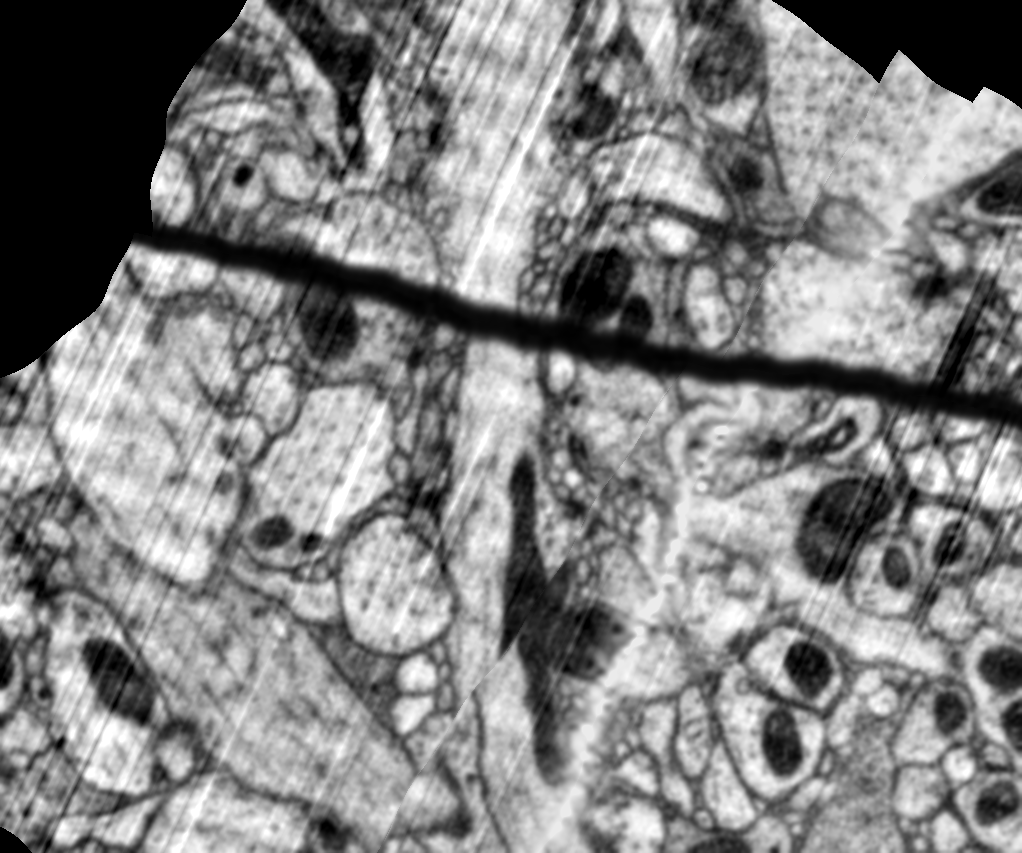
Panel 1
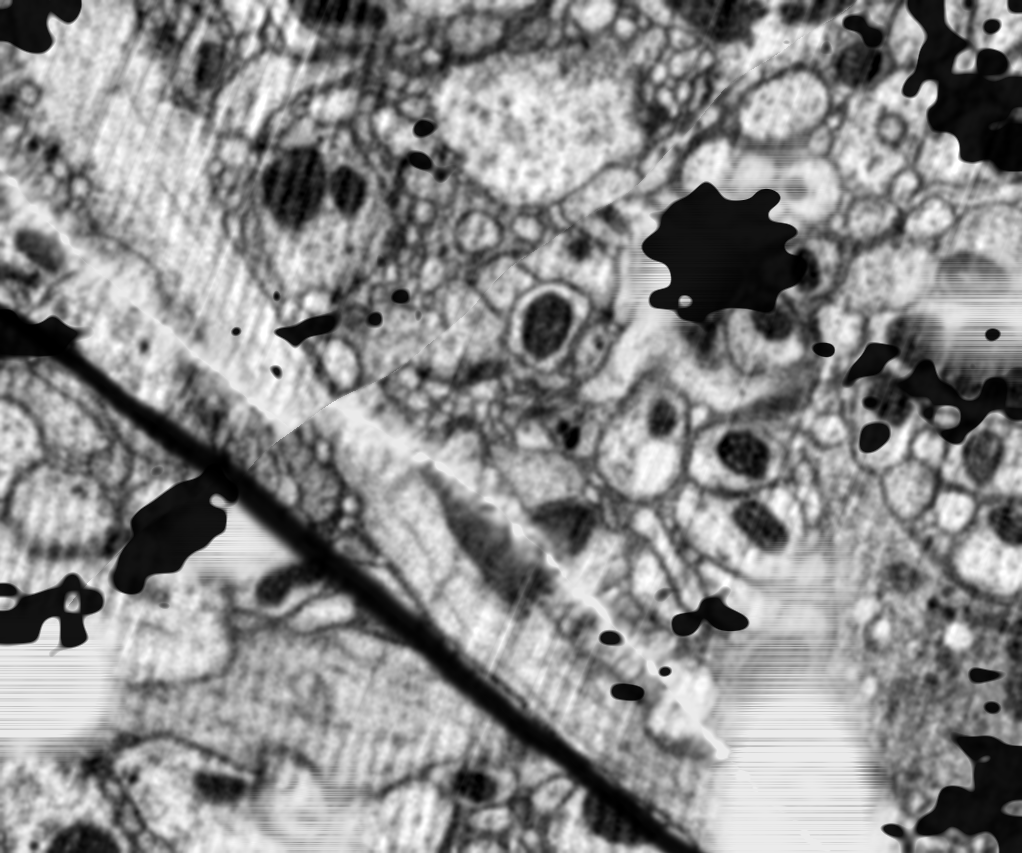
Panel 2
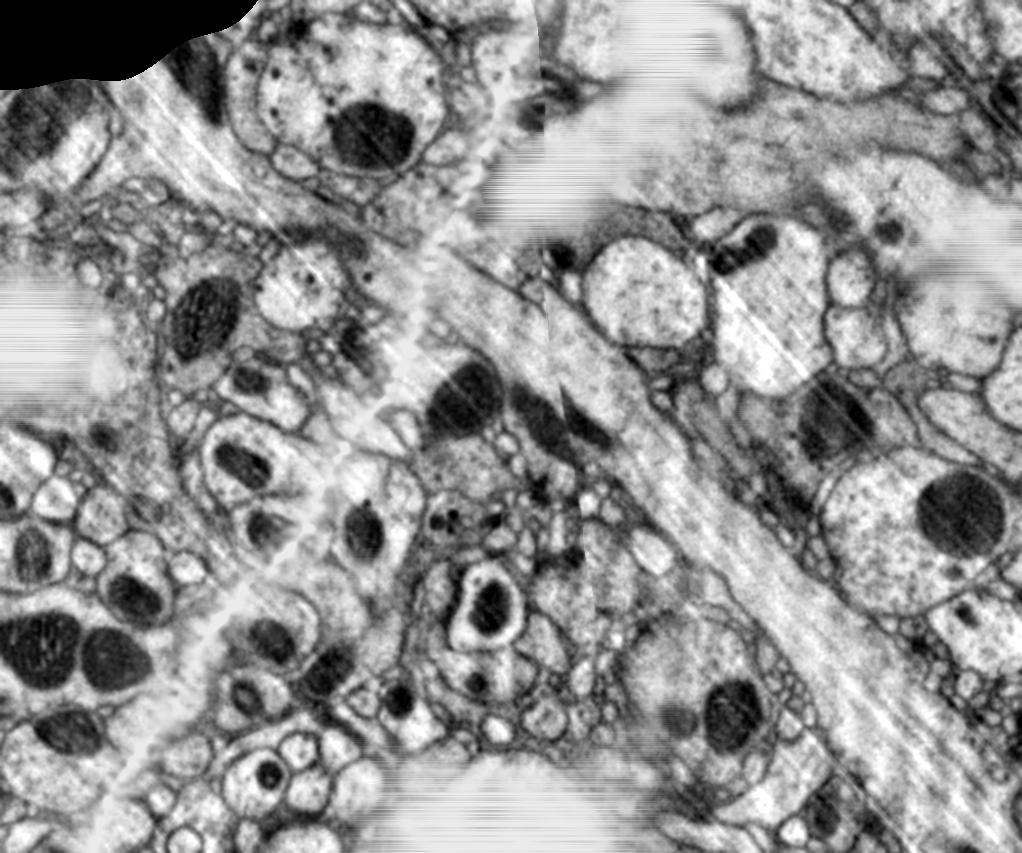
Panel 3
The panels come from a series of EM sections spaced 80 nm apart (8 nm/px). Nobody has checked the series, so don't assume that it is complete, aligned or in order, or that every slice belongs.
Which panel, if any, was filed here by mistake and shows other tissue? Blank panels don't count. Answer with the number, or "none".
none

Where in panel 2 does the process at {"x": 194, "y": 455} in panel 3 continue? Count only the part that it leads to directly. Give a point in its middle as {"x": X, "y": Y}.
{"x": 804, "y": 483}

